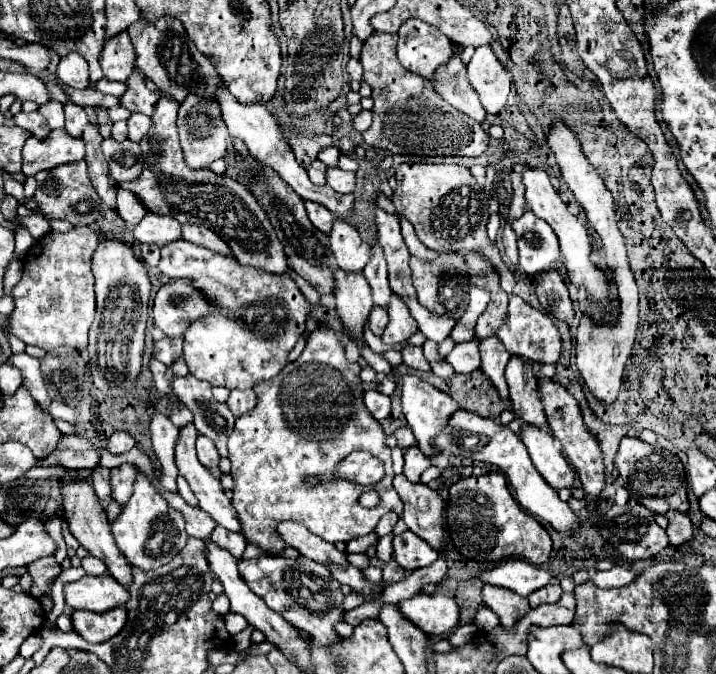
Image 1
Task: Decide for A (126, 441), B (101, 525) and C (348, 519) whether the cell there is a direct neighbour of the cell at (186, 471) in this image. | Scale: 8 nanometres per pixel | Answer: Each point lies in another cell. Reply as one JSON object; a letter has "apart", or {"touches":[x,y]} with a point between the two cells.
{"A":"apart","B":"apart","C":{"touches":[236,515]}}

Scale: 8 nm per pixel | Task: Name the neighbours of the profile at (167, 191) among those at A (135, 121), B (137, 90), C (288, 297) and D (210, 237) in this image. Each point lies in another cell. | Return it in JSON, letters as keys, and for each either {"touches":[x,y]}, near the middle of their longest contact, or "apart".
{"A":{"touches":[147,131]},"B":{"touches":[154,104]},"C":{"touches":[257,268]},"D":{"touches":[214,233]}}

